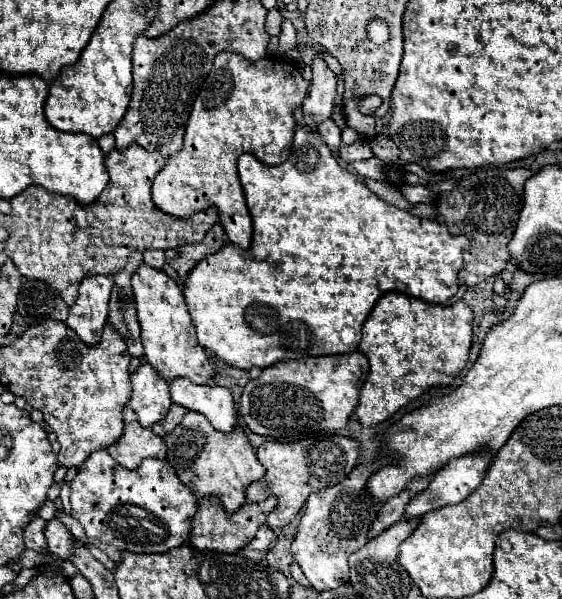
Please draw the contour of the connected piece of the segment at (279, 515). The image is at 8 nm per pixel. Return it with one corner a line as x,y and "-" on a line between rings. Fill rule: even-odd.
337,434
301,442
263,442
257,448
257,458
267,468
267,472
261,480
253,482
247,488
245,498
247,502
263,502
267,496
277,496
279,504
275,506
275,510
271,510
265,522
271,530
277,532
299,514
301,506
305,504
311,492
341,482
355,468
357,456
359,456
357,442

